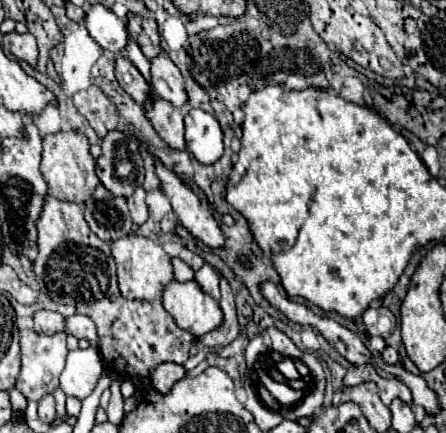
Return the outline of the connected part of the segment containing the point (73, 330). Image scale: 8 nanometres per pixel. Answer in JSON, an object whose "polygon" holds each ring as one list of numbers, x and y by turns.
{"polygon":[[73,315,67,319,67,333,77,337,77,339,85,339,89,341,91,347,99,347,99,337,97,337,97,329,95,323,89,317,83,315]]}

